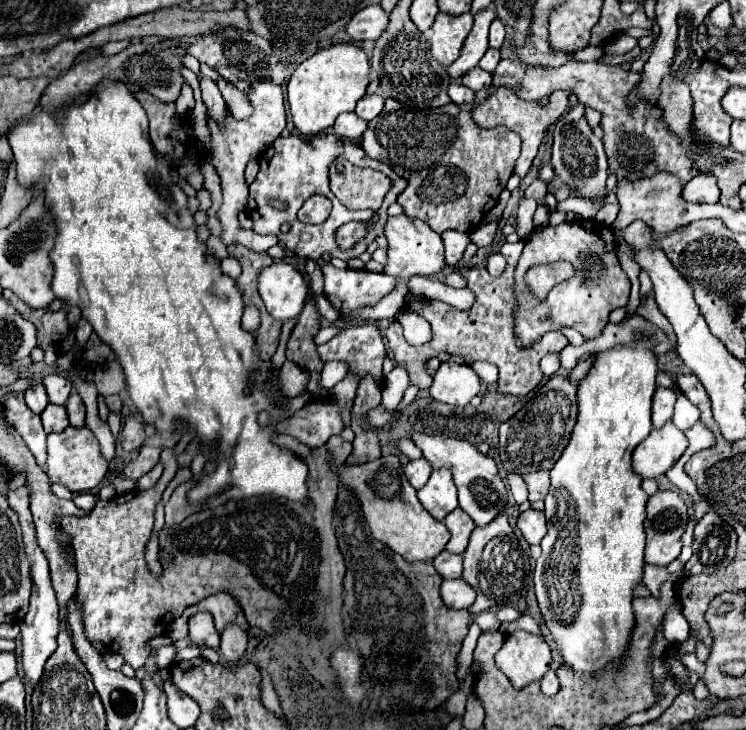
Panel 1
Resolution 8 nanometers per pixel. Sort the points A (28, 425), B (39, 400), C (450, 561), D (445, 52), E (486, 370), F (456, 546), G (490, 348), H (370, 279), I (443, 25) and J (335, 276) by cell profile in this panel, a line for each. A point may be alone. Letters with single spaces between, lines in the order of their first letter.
A
B
C
D I
E
F
G
H J

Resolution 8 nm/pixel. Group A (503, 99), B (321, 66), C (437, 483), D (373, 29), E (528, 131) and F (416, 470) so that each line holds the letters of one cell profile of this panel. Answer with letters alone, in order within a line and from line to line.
A E
B
C
D
F

